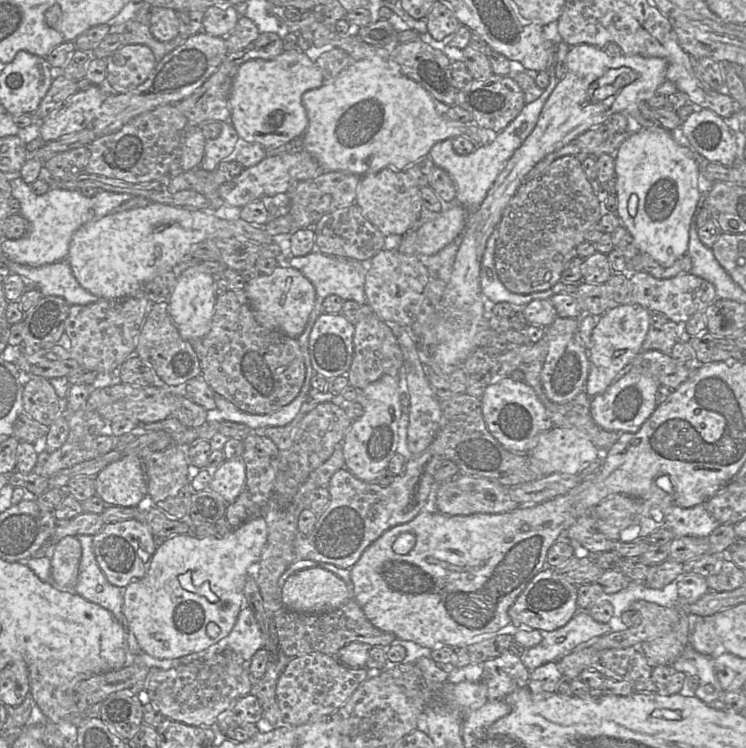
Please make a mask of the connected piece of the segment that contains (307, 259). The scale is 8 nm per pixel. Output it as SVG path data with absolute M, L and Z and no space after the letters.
M312 250L304 256L290 256L289 265L299 270L314 286L317 306L313 312L310 322L315 323L318 316L323 312L323 301L331 295L339 296L343 301L353 300L360 305L367 304L364 295L364 280L366 264L347 257L328 255Z

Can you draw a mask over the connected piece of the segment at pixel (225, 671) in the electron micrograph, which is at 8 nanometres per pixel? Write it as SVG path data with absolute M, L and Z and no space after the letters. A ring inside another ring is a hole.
M228 647L205 660L169 669L151 668L145 693L164 718L192 726L212 727L240 698L252 692L248 663Z

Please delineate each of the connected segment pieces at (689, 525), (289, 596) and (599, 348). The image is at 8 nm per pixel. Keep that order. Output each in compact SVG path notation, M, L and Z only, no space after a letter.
M701 503L690 508L672 505L664 522L675 537L694 536L709 537L719 523L709 514L705 504Z
M321 567L301 569L282 586L284 608L302 613L330 611L352 598L352 591L333 572Z
M617 304L603 313L591 335L588 352L589 372L585 391L592 398L603 393L619 373L642 351L642 345L650 329L649 311L637 304Z

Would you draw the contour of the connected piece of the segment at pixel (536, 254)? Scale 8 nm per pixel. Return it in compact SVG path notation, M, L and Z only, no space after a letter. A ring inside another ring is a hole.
M574 156L560 157L537 177L526 179L504 210L498 224L499 237L495 248L495 266L502 284L510 292L521 295L549 290L560 281L562 272L575 257L577 246L603 213L604 205L598 201L582 168L582 163Z

